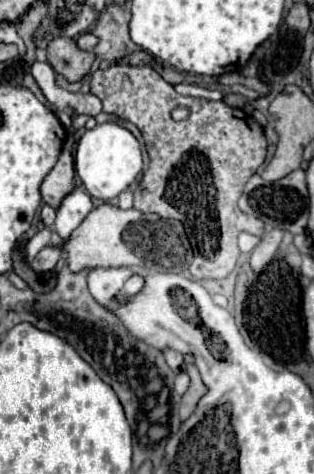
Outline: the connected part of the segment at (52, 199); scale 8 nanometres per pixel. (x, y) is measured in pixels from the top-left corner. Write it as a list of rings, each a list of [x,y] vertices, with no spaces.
[[[64,150],[64,152],[60,152],[56,166],[46,174],[46,178],[40,186],[40,194],[46,204],[50,204],[52,208],[58,208],[62,198],[72,188],[74,188],[74,160],[72,160],[70,152]]]

